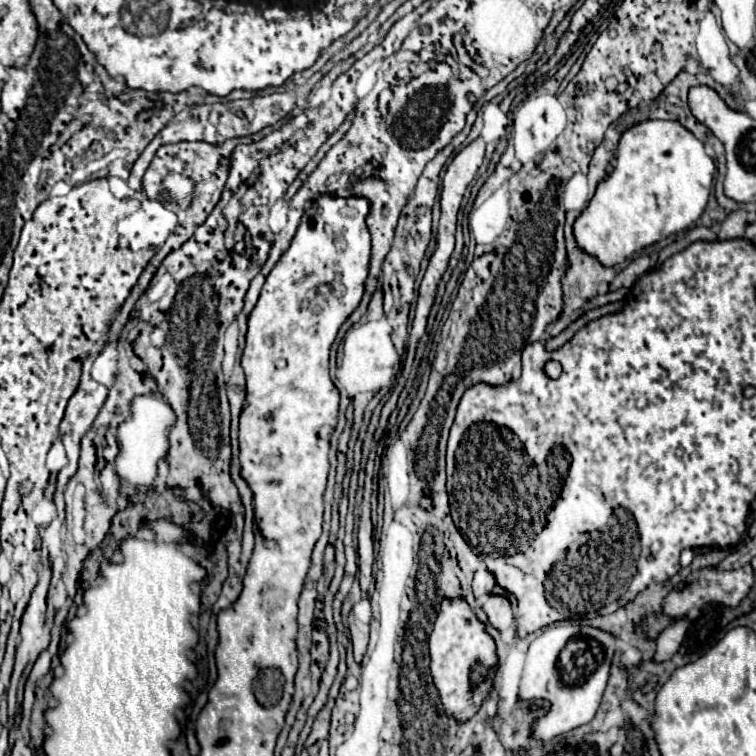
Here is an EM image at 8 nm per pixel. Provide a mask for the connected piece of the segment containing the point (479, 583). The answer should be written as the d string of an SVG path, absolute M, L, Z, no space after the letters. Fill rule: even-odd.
M481 567L477 573L475 573L475 579L473 579L473 593L475 597L481 597L481 595L487 595L493 591L495 587L495 575L487 569L487 567Z

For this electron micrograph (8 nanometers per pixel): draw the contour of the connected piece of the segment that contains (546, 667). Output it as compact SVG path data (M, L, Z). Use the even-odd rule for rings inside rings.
M577 621L553 625L531 643L519 685L519 697L527 701L549 703L547 711L533 725L535 739L549 741L561 733L589 723L595 717L607 689L615 649L615 635Z

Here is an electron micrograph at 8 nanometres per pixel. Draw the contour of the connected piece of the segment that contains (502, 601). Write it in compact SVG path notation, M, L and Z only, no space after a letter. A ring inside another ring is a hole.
M487 595L487 599L483 601L483 609L489 617L489 623L493 627L497 627L501 633L505 633L507 629L513 627L515 619L513 619L513 605L505 595Z

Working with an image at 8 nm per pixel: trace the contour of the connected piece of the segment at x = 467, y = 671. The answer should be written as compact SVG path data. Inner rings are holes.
M445 597L441 601L439 615L429 635L429 659L431 659L429 671L439 691L445 713L459 723L469 721L493 691L493 677L497 673L499 659L497 659L495 639L487 633L485 623L477 619L477 615L471 611L469 603L463 597L453 597L453 599ZM475 663L481 663L489 671L485 679L477 683L473 683L471 679Z

